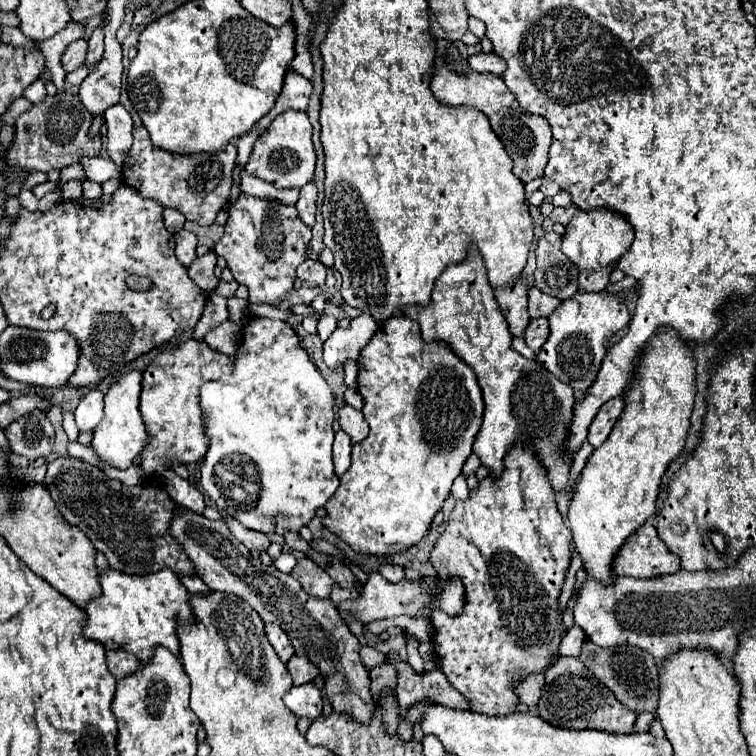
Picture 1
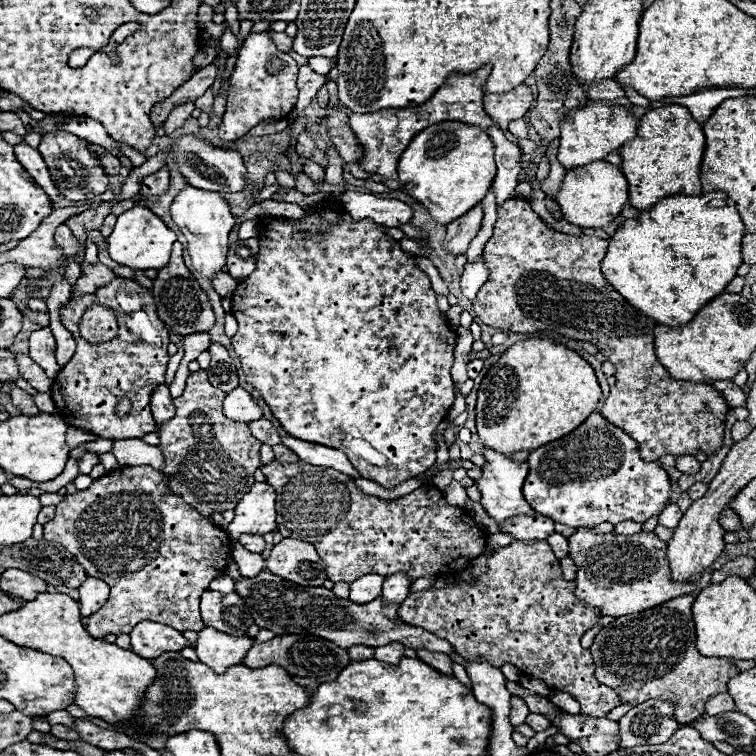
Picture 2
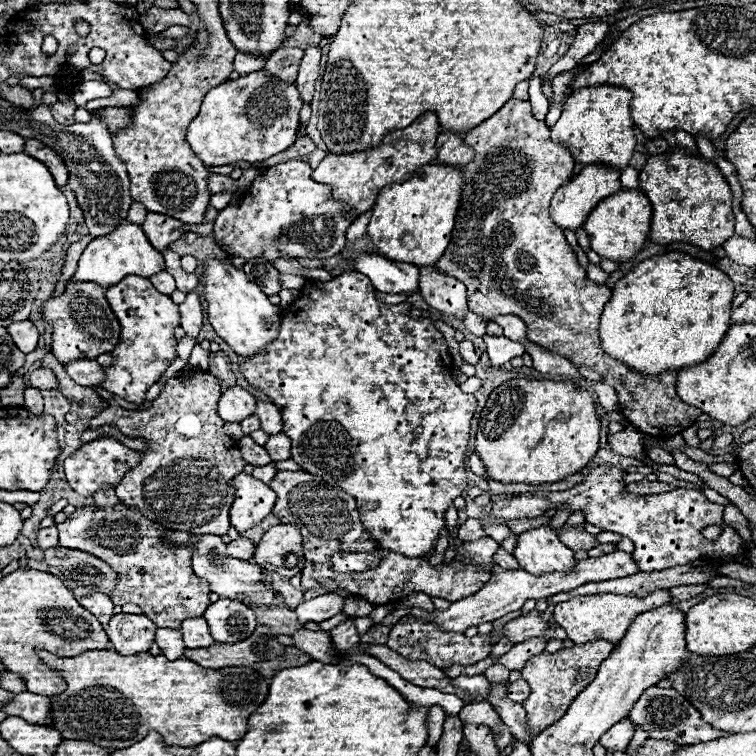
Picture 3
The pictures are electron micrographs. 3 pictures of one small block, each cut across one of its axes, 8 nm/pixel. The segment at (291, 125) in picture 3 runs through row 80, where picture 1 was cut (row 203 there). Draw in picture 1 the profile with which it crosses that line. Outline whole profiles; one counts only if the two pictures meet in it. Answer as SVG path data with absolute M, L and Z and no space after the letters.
M240 194L236 200L228 202L226 210L228 210L228 222L224 226L224 236L214 246L214 252L228 262L228 268L232 270L234 280L238 284L248 286L250 302L272 304L272 306L278 304L292 290L298 264L302 264L308 258L306 252L310 248L312 230L304 226L304 222L298 218L296 206L286 206L276 198L258 198L258 196Z

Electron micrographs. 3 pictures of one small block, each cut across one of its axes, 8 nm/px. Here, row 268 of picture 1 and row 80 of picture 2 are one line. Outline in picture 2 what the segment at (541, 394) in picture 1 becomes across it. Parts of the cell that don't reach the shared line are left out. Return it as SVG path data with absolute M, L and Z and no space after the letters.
M484 64L484 68L478 68L476 72L470 74L452 74L436 92L430 100L424 104L412 106L412 108L384 108L380 112L370 112L370 114L350 114L350 126L360 144L364 146L364 158L360 162L360 168L370 172L370 174L380 174L384 176L384 184L392 190L402 190L402 184L398 182L396 166L398 158L404 152L404 148L410 144L410 140L416 136L416 132L428 128L430 124L438 124L444 120L458 120L466 122L472 126L480 128L490 128L498 126L486 112L484 112L484 80L490 76L492 64Z

